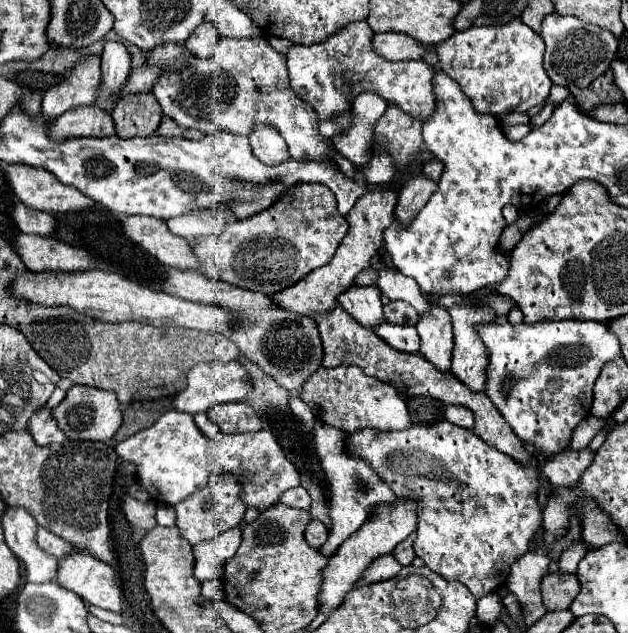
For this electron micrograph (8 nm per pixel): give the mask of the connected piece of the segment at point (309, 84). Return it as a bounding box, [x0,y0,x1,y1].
[286,22,434,120]

